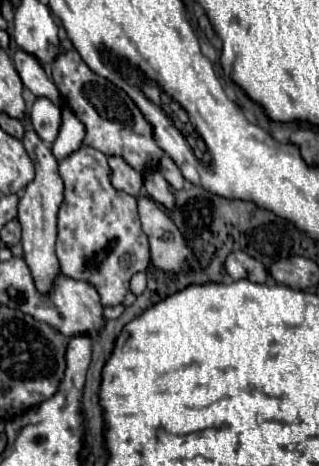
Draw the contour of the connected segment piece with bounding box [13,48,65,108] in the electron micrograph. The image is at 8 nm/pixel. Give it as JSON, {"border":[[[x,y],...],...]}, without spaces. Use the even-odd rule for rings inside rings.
{"border":[[[19,48],[19,50],[15,52],[13,62],[15,62],[15,68],[17,68],[17,72],[19,72],[21,82],[25,84],[25,88],[29,88],[35,96],[45,96],[45,98],[49,98],[49,100],[51,100],[55,106],[59,106],[59,108],[65,106],[65,104],[61,102],[61,94],[59,94],[57,86],[55,86],[53,80],[45,74],[41,62],[39,62],[35,56],[31,56],[29,52],[25,52],[25,50]]]}

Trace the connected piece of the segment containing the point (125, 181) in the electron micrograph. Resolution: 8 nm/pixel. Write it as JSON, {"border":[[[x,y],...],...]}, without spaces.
{"border":[[[111,156],[109,158],[109,166],[113,170],[113,176],[111,176],[111,182],[117,190],[123,190],[131,196],[139,194],[141,192],[141,186],[143,186],[143,174],[133,170],[121,156]]]}

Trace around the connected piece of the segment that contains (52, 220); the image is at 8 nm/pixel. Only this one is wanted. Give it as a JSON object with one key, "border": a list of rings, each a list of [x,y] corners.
{"border":[[[27,128],[23,134],[25,150],[29,152],[31,160],[35,162],[35,178],[25,186],[19,200],[19,222],[23,226],[23,256],[31,268],[31,274],[39,286],[39,290],[49,292],[51,280],[59,274],[59,260],[55,258],[55,238],[57,238],[57,210],[63,202],[63,180],[57,172],[57,160],[51,154],[51,148],[35,134],[33,128]]]}

